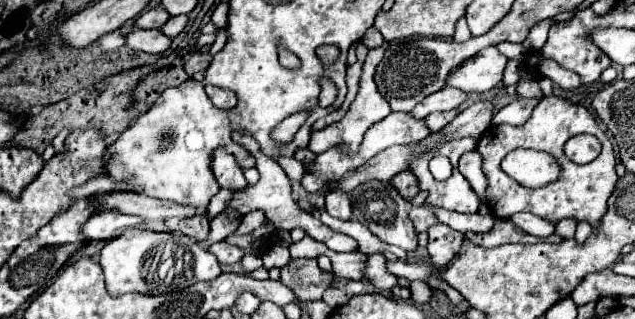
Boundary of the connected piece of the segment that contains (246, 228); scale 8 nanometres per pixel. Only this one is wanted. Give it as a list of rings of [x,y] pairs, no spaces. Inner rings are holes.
[[[256,210],[249,212],[243,216],[243,219],[236,231],[239,235],[250,233],[254,229],[260,227],[265,222],[265,220],[266,217],[263,211]]]

